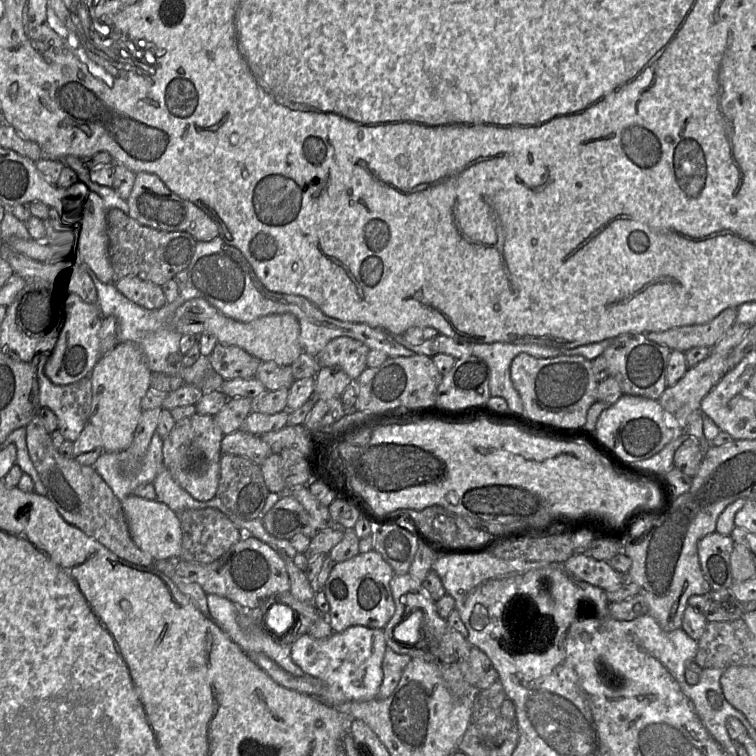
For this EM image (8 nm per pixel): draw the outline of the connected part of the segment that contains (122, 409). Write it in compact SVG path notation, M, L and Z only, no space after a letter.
M133 342L119 343L95 365L90 374L93 395L90 423L100 434L103 452L120 453L132 444L142 414L141 401L150 389L151 373Z

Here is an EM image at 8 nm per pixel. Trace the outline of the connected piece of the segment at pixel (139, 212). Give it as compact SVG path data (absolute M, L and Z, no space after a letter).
M135 173L132 191L126 200L129 206L128 215L141 225L165 232L187 232L196 241L211 241L219 236L216 220L205 210L189 200L182 199L173 193L162 180L153 173Z

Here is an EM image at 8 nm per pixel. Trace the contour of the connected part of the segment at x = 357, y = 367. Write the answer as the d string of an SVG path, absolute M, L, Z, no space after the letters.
M341 336L331 340L315 357L321 367L338 366L356 380L367 368L370 348L359 340Z

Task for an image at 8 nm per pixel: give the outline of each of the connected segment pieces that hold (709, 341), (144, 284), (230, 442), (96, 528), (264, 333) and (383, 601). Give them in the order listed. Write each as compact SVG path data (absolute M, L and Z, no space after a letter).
M727 308L706 324L682 326L644 335L652 342L683 353L694 347L712 348L736 323L736 317L737 308Z
M126 276L115 286L127 299L146 309L159 309L167 303L161 286L136 276Z
M243 430L224 435L220 449L223 455L242 456L258 465L272 454L269 445L263 442L260 437L253 436Z
M39 415L26 426L26 444L31 462L46 489L47 498L67 523L98 541L121 559L141 566L153 565L155 560L140 550L131 538L122 501L92 466L80 465L74 459L60 455L53 445L51 433Z
M194 298L177 308L173 317L173 328L182 335L213 334L218 343L238 346L261 362L290 366L303 353L299 342L300 325L291 313L271 314L242 323L226 317L205 299Z
M374 549L336 563L322 589L329 603L327 619L333 633L343 632L354 625L383 629L395 612L390 589L393 576L391 566Z

